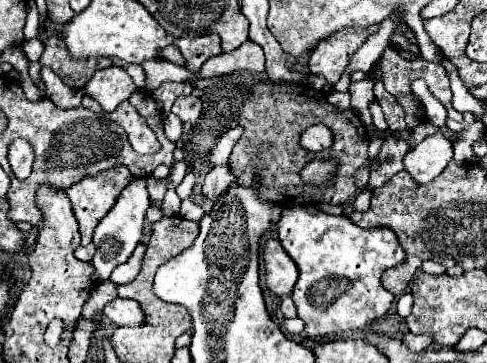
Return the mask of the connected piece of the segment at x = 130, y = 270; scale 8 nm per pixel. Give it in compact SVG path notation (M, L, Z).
M139 243L137 249L133 251L133 255L129 257L129 261L123 263L123 265L117 265L117 267L113 269L113 273L111 273L109 279L111 279L115 285L123 285L123 283L129 283L131 279L135 279L135 277L139 275L139 271L141 271L143 255L145 255L145 245Z

